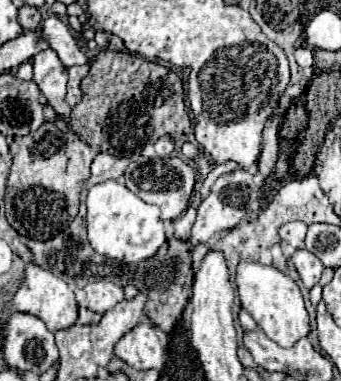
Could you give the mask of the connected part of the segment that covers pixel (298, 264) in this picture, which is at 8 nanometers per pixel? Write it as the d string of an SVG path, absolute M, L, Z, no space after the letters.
M297 250L291 256L291 260L293 260L293 264L295 264L295 268L297 268L303 284L307 288L313 288L319 282L323 270L325 270L323 262L313 252L309 252L309 250Z

